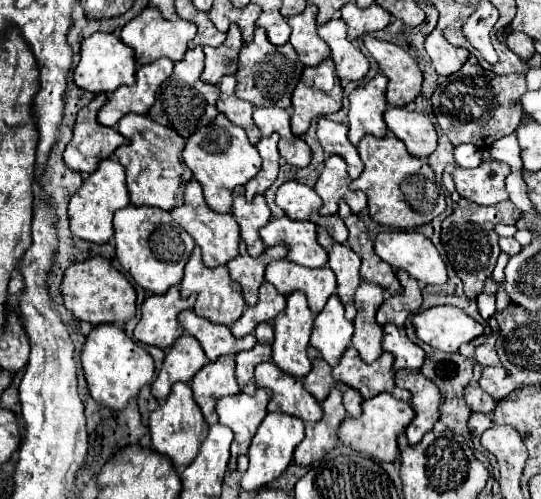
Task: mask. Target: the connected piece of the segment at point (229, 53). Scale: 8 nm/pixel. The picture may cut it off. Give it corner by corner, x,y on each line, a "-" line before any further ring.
232,25
226,33
226,41
220,47
204,47
206,63
202,71
202,81
216,85
224,75
234,75
238,69
238,53
242,47
240,29

